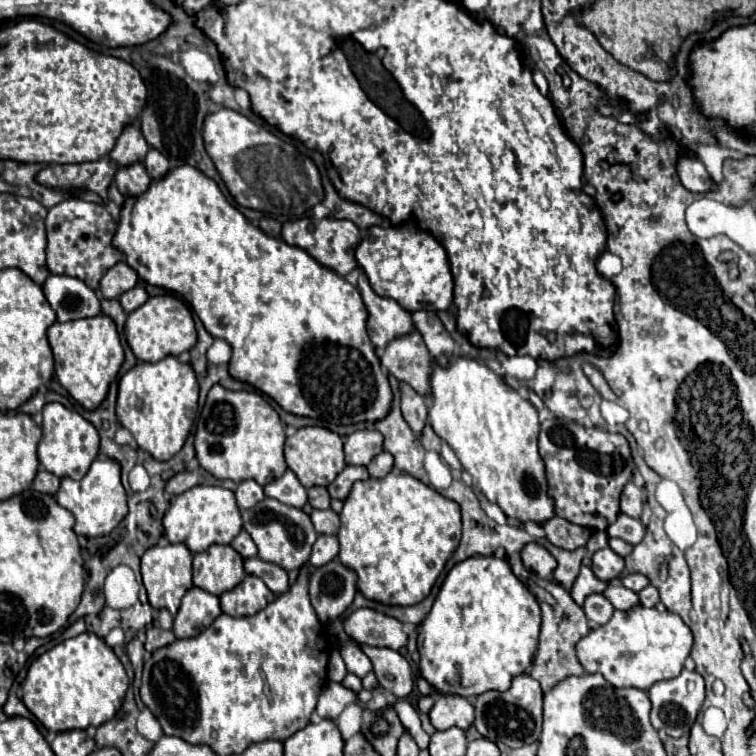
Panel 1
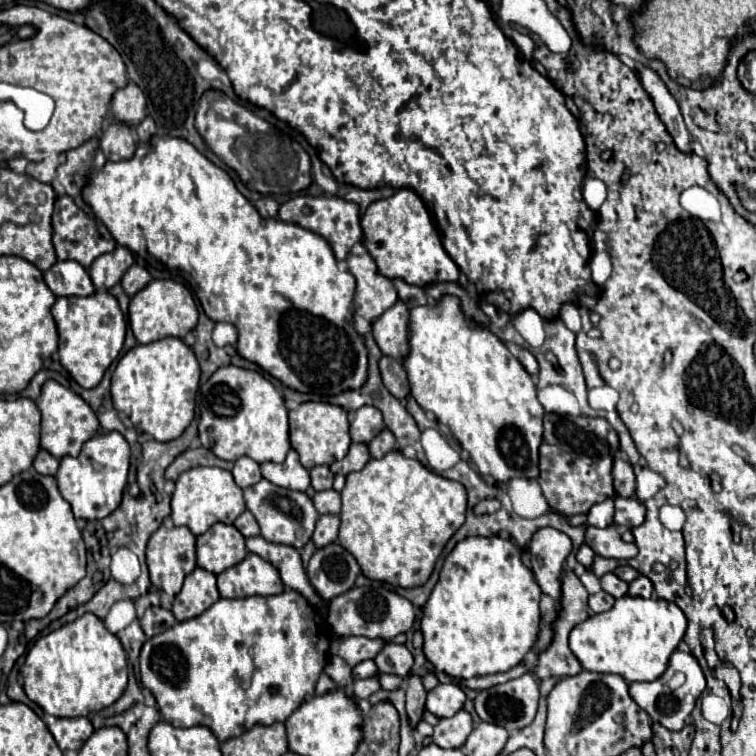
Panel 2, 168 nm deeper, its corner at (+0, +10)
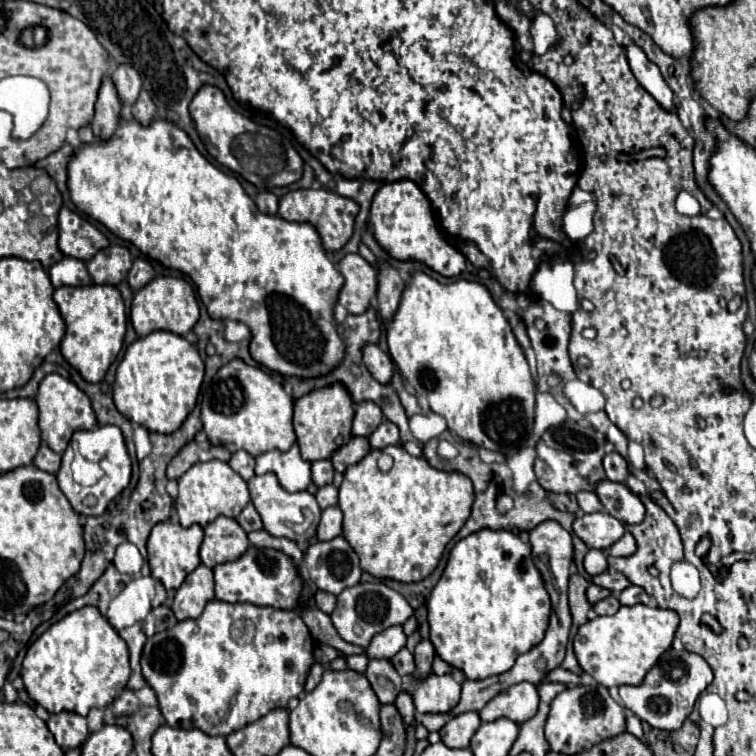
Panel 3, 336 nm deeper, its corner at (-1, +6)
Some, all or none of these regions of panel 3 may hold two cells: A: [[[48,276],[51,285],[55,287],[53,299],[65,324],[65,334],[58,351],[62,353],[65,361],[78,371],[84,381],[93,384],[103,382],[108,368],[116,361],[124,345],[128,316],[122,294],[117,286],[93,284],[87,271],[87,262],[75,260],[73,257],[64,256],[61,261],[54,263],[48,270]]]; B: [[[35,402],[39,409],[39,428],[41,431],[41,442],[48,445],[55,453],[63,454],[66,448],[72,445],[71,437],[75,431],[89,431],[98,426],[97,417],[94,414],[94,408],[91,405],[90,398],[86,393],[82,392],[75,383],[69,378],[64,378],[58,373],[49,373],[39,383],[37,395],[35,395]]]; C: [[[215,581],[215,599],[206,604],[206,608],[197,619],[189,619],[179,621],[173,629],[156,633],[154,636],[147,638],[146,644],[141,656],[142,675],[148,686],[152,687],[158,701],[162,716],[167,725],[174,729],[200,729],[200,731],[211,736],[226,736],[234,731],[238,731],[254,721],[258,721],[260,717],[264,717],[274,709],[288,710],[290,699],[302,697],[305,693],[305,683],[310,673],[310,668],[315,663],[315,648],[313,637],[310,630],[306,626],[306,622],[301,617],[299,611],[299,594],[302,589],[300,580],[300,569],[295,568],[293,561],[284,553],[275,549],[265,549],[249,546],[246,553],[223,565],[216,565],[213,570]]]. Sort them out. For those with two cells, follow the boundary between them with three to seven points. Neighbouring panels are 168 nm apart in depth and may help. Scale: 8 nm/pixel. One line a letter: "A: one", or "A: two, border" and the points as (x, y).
A: two, border (93, 284), (86, 286), (60, 286), (55, 289)
B: one
C: two, border (215, 598), (226, 602), (245, 601), (278, 608), (294, 608), (298, 611)

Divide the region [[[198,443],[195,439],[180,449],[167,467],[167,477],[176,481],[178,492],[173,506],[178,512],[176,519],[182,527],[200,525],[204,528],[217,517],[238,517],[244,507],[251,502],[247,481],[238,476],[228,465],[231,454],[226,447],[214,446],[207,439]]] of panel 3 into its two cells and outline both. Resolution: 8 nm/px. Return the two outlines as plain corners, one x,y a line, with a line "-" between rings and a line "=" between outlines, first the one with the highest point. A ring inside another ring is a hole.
205,438
202,441
203,443
198,443
198,439
190,441
172,458
167,467
168,480
180,479
192,465
200,462
213,460
230,462
231,454
226,447
214,446
=
205,461
192,465
180,479
176,480
178,492
173,506
178,512
176,519
182,527
200,525
204,528
217,517
238,517
244,507
251,502
247,481
238,476
224,461

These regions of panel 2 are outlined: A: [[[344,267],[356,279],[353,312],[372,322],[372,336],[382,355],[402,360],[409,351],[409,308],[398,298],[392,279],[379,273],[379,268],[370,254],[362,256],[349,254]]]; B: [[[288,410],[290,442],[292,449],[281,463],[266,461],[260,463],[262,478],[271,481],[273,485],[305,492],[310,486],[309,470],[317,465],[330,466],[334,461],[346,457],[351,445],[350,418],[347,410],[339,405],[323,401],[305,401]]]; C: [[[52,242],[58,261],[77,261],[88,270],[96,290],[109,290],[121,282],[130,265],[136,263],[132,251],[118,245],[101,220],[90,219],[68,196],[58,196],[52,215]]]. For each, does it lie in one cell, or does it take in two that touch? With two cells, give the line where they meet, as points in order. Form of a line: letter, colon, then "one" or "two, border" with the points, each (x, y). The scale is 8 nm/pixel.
A: two, border (397, 297), (393, 304), (371, 321)
B: two, border (292, 449), (297, 453), (299, 461), (308, 470)
C: two, border (118, 245), (109, 252), (103, 252), (88, 267), (88, 270)

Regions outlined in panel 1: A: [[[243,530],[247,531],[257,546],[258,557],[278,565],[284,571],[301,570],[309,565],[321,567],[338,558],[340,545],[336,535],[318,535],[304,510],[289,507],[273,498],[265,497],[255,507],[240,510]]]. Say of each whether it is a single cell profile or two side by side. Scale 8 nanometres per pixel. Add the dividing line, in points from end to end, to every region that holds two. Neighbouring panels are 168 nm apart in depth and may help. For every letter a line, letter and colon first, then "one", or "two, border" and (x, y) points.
A: two, border (318, 535), (307, 559), (308, 564)

